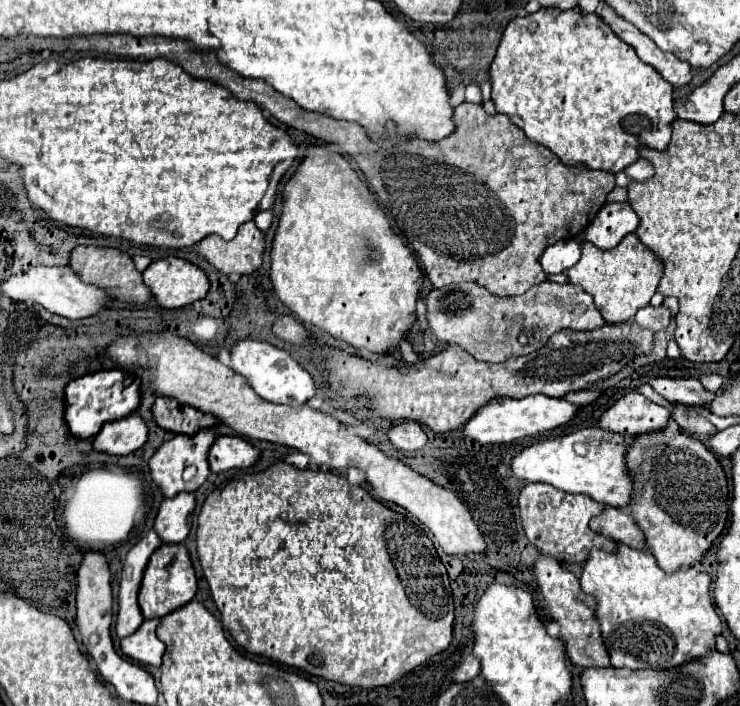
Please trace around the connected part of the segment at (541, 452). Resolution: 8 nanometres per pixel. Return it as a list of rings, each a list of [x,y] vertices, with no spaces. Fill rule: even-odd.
[[[588,427],[526,447],[514,455],[512,473],[520,481],[548,483],[566,493],[584,493],[604,505],[626,507],[630,501],[632,481],[626,473],[624,453],[626,435],[618,435],[600,427]]]

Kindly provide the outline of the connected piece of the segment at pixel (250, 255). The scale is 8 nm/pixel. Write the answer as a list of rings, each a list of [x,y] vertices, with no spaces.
[[[246,221],[234,239],[226,241],[220,235],[208,235],[198,243],[198,247],[200,253],[222,273],[244,275],[260,267],[264,253],[264,235],[254,225],[254,221]]]

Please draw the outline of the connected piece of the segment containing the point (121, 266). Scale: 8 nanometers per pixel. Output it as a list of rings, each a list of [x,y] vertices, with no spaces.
[[[80,245],[70,253],[70,267],[74,267],[74,271],[78,271],[78,275],[82,275],[82,279],[86,279],[86,283],[94,283],[96,287],[102,287],[102,291],[106,291],[116,301],[146,303],[150,299],[150,291],[142,283],[142,273],[136,271],[132,257],[122,251],[118,253],[116,249],[94,249],[94,247]]]

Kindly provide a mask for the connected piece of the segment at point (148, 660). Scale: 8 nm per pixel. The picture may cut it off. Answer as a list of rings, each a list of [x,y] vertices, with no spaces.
[[[158,619],[144,621],[136,633],[132,633],[130,637],[124,637],[120,641],[122,653],[144,665],[160,667],[162,655],[164,655],[164,645],[156,637],[156,627],[158,627]]]

